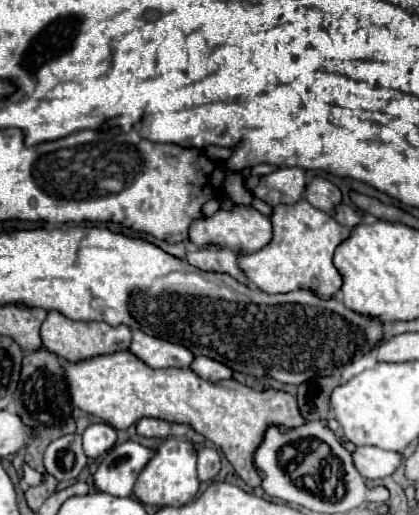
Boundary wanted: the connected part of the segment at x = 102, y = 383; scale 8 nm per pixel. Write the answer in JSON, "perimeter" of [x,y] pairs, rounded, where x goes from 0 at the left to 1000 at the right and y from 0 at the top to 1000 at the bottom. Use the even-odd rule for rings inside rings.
{"perimeter":[[[279,682],[189,705],[160,705],[155,720],[169,783],[179,790],[241,810],[274,833],[303,833],[341,810],[456,825],[470,841],[532,876],[566,922],[594,946],[623,942],[618,915],[604,899],[604,880],[623,864],[637,829],[675,825],[680,833],[709,833],[728,821],[709,775],[685,759],[609,759],[570,740],[504,744],[480,736],[456,717],[360,717],[313,682]]]}

